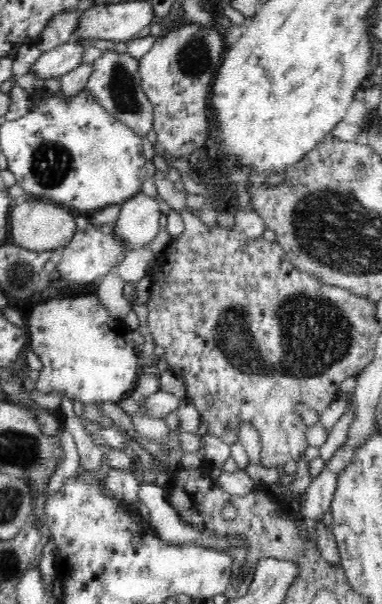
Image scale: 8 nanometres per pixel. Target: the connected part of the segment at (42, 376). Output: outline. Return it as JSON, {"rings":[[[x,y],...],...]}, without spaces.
{"rings":[[[86,294],[41,301],[31,305],[26,311],[25,323],[29,340],[27,346],[37,354],[42,366],[36,381],[38,393],[53,394],[60,391],[65,392],[72,400],[93,404],[102,400],[119,403],[133,390],[133,385],[143,370],[141,347],[131,339],[129,326],[111,317],[97,295]]]}

